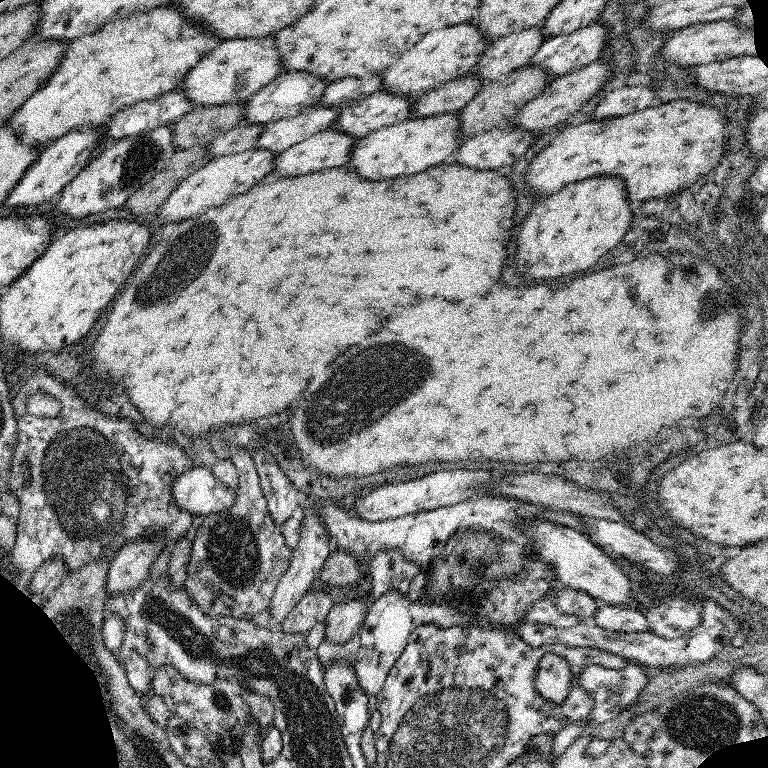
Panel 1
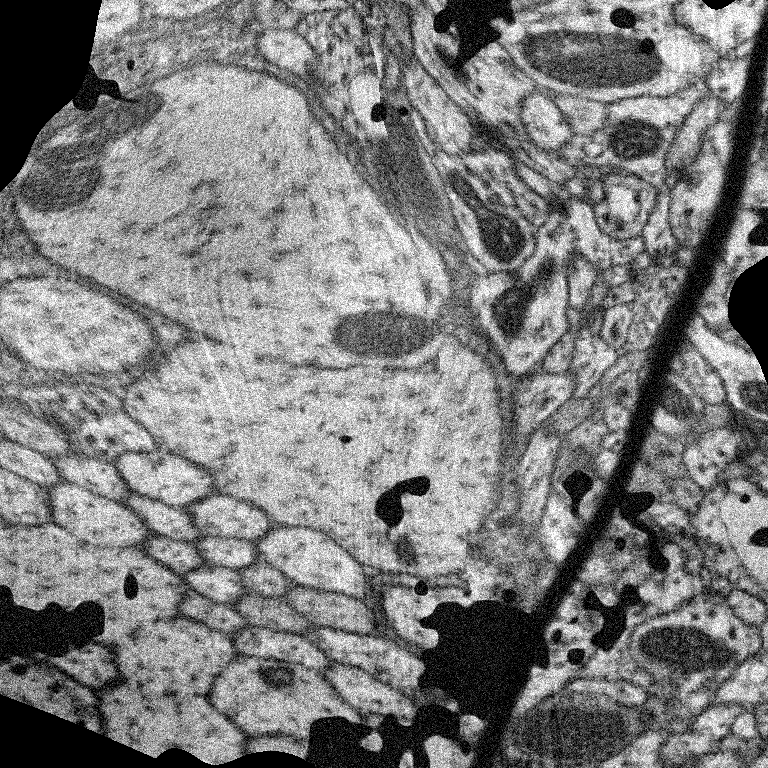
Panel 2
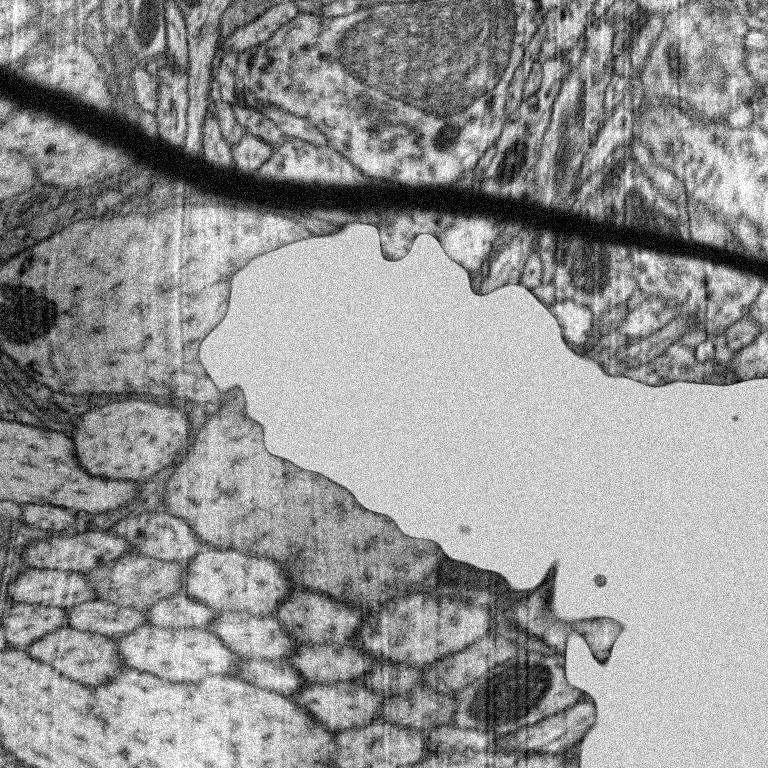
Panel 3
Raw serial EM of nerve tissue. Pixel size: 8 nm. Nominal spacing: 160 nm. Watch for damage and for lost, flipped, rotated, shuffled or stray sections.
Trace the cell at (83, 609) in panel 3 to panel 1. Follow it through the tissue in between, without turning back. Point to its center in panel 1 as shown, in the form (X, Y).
(510, 51)

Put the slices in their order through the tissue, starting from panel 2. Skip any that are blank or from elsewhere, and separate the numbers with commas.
2, 3, 1

